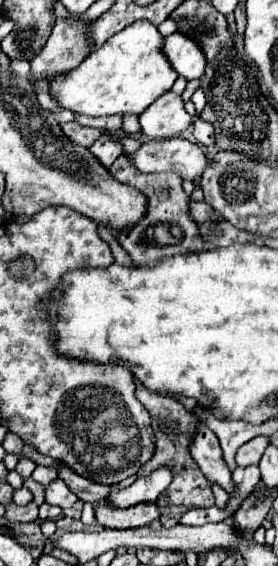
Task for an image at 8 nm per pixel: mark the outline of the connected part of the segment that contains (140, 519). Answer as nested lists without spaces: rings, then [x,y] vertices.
[[[110,498],[96,504],[96,520],[106,528],[138,528],[160,518],[160,510],[152,502],[142,502],[130,508],[114,508]]]

